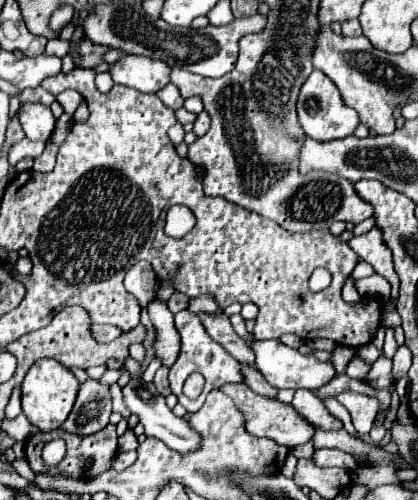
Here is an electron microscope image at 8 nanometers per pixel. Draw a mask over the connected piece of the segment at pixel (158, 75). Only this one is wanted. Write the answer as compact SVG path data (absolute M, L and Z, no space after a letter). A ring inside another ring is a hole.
M124 56L110 68L112 80L140 92L158 92L170 82L170 66L148 56Z

